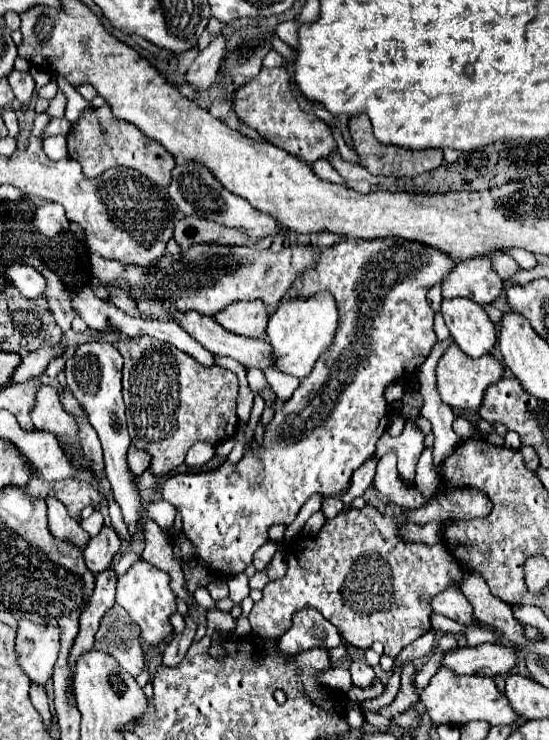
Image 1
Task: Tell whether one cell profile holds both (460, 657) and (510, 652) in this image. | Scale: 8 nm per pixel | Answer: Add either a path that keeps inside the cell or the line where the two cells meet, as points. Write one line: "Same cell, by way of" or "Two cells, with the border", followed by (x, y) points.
Same cell, by way of (485, 652)

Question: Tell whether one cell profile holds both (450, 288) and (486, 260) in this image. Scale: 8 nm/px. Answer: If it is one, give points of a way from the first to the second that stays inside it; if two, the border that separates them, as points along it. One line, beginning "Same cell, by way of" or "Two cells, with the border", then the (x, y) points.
Same cell, by way of (471, 278)

